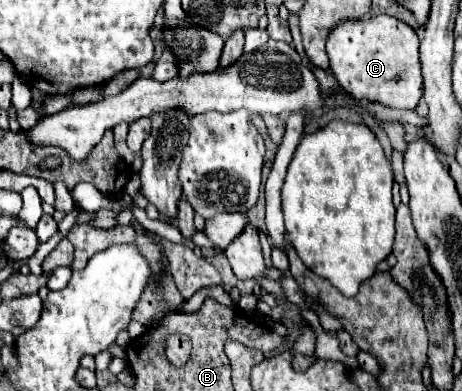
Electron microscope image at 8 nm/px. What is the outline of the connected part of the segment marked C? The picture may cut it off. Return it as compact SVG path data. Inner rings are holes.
M392 16L346 20L330 32L326 42L330 70L352 98L366 98L398 110L414 110L422 98L418 46L414 28Z

